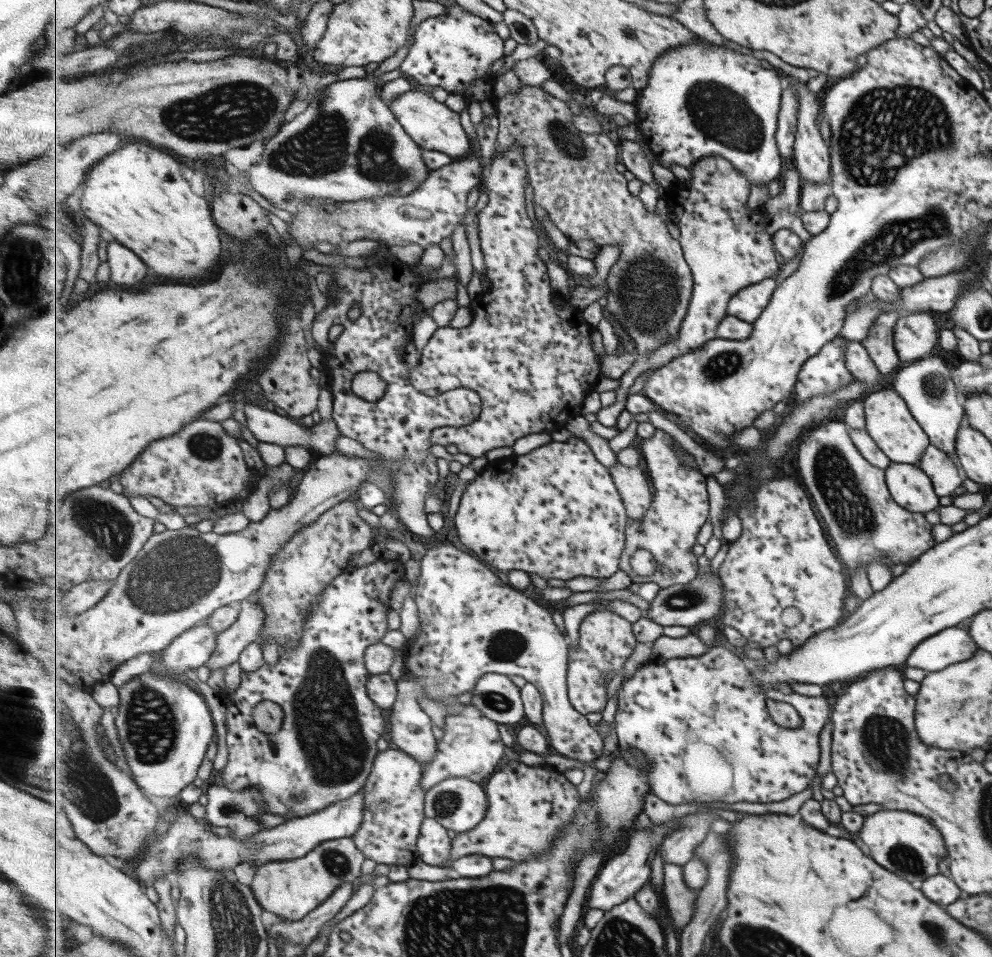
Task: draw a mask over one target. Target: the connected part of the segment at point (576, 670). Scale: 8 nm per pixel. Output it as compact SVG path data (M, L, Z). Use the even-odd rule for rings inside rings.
M605 608L589 613L581 623L579 630L579 646L576 650L570 648L568 695L573 706L581 714L600 712L609 702L609 680L613 675L623 670L627 658L633 654L637 644L634 629L622 616Z

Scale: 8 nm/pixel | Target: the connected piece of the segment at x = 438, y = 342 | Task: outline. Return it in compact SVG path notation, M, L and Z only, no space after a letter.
M513 146L507 154L495 153L485 171L483 187L488 203L477 213L479 239L485 260L486 275L492 286L481 302L472 304L474 320L467 328L438 327L422 350L420 363L411 366L409 380L413 387L427 396L439 396L453 388L470 388L482 396L480 418L464 427L441 427L431 436L431 445L454 444L463 454L474 459L485 457L492 448L509 448L519 438L539 432L550 433L582 412L587 394L597 388L601 378L601 361L591 340L593 326L585 322L581 308L559 300L553 292L547 262L539 256L539 238L533 230L525 206L525 183L529 181L527 160L523 148Z

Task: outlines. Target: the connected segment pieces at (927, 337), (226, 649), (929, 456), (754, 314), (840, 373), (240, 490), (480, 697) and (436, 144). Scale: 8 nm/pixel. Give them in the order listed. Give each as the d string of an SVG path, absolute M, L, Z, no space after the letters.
M929 313L901 314L893 325L893 348L901 365L923 358L937 341L937 327Z
M256 597L241 601L239 605L241 612L237 622L219 633L219 643L215 645L211 659L204 665L213 672L225 670L231 664L237 663L241 652L251 642L255 642L265 625L265 612Z
M933 444L925 447L917 467L931 480L935 496L952 497L960 492L962 473L955 466L955 462L951 462L951 458L945 452L937 450Z
M773 277L745 287L729 301L727 316L754 323L773 298L778 284Z
M837 334L820 352L809 358L797 377L794 398L805 400L815 395L825 395L853 381L854 377L845 366L845 341L849 340Z
M197 419L185 425L181 431L161 438L149 445L129 469L120 476L125 492L133 495L155 496L173 506L211 506L213 511L237 501L244 502L255 491L258 473L245 462L243 450L237 438L229 436L219 421Z
M485 674L465 699L481 709L485 717L504 725L515 725L526 716L522 688L504 674Z
M411 89L391 102L390 107L396 112L399 122L408 131L411 138L427 150L438 150L451 158L463 159L473 152L472 142L461 126L461 118L457 112L437 102L429 91Z

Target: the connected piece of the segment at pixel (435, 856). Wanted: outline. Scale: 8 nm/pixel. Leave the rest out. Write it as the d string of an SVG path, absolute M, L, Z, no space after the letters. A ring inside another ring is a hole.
M426 817L421 825L421 836L417 841L420 859L433 866L443 866L451 857L453 840L447 834L447 827L437 819Z

